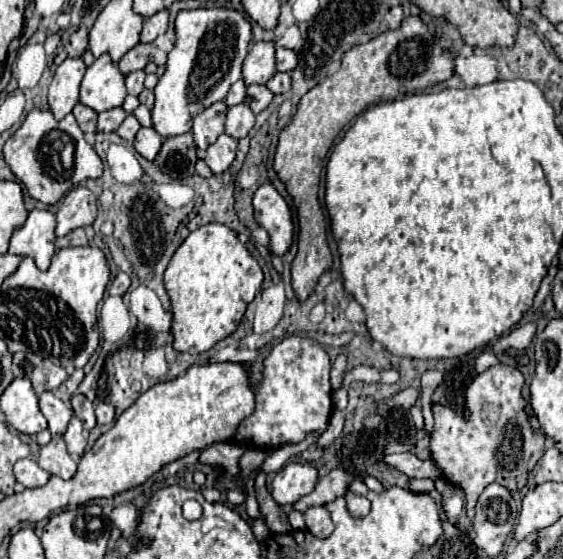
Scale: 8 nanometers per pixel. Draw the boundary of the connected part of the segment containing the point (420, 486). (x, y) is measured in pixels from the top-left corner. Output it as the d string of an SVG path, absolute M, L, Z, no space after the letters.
M413 478L409 480L409 490L411 492L431 492L435 488L435 480L431 478Z

